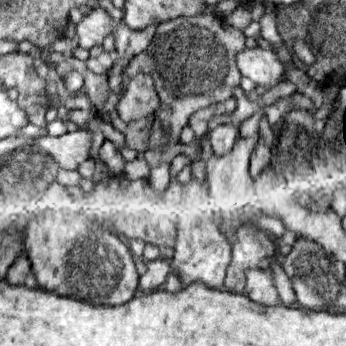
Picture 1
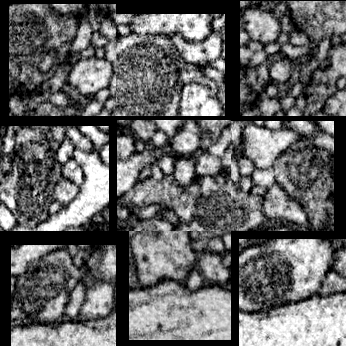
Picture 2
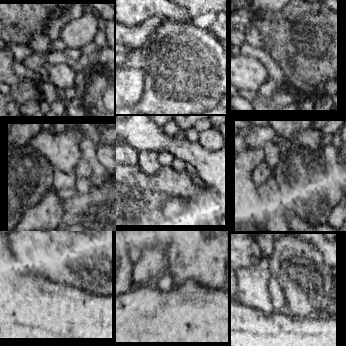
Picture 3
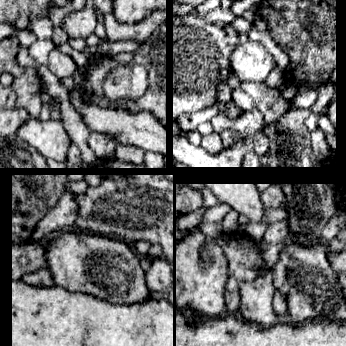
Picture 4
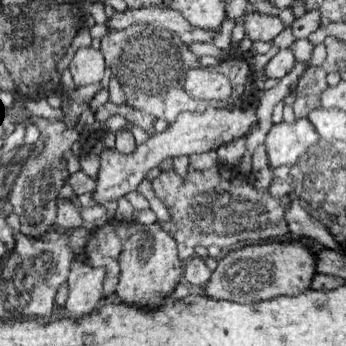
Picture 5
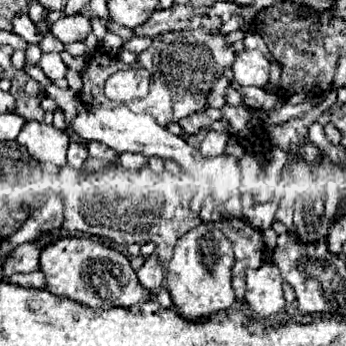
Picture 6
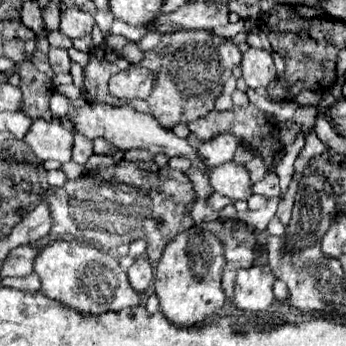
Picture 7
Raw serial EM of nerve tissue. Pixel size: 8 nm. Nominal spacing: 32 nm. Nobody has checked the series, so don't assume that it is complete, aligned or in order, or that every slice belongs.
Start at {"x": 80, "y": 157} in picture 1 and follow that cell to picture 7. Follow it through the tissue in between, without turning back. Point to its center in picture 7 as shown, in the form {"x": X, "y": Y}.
{"x": 50, "y": 141}

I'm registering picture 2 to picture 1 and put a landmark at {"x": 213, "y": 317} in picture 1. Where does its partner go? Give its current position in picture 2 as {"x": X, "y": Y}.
{"x": 149, "y": 316}

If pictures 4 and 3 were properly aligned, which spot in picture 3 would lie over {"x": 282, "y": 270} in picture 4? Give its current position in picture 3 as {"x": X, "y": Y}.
{"x": 276, "y": 260}

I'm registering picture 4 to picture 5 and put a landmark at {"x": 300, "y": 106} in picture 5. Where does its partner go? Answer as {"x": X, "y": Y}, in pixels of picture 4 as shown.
{"x": 34, "y": 106}

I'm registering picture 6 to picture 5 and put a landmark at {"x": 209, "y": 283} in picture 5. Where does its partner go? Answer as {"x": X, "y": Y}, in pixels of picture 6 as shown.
{"x": 137, "y": 287}

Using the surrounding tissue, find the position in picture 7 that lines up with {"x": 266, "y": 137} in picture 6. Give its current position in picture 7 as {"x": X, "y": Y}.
{"x": 275, "y": 136}

